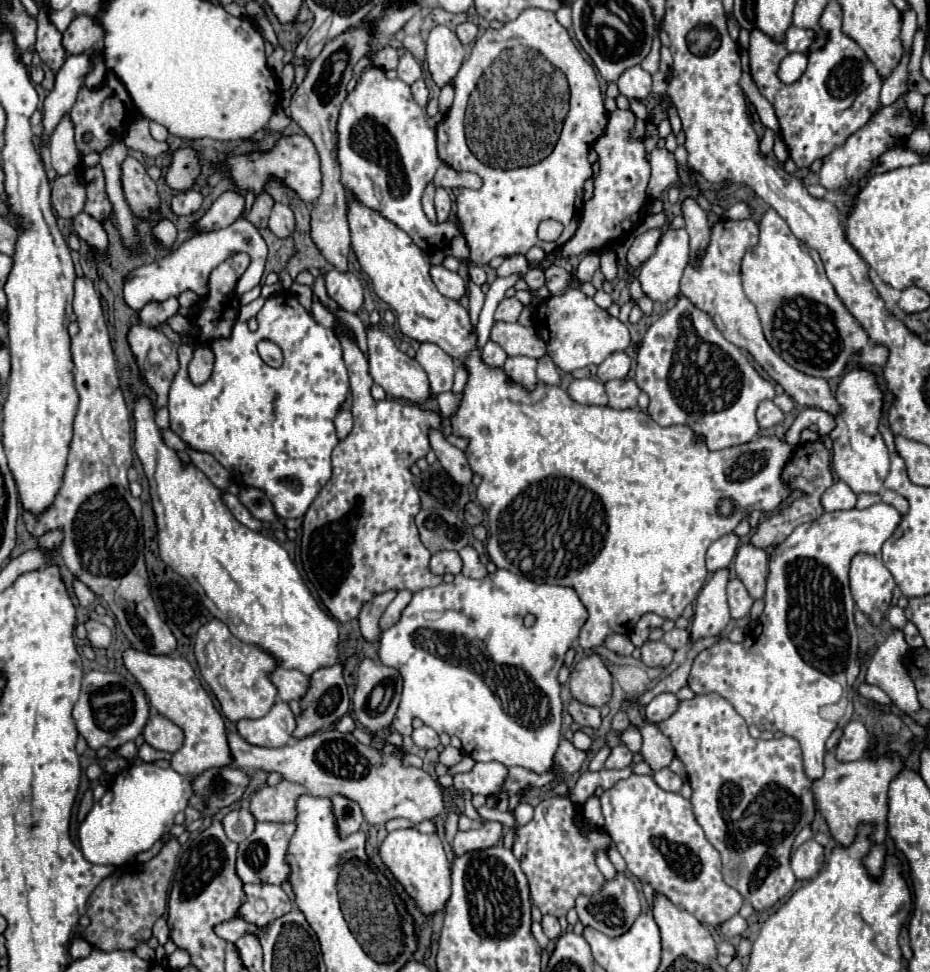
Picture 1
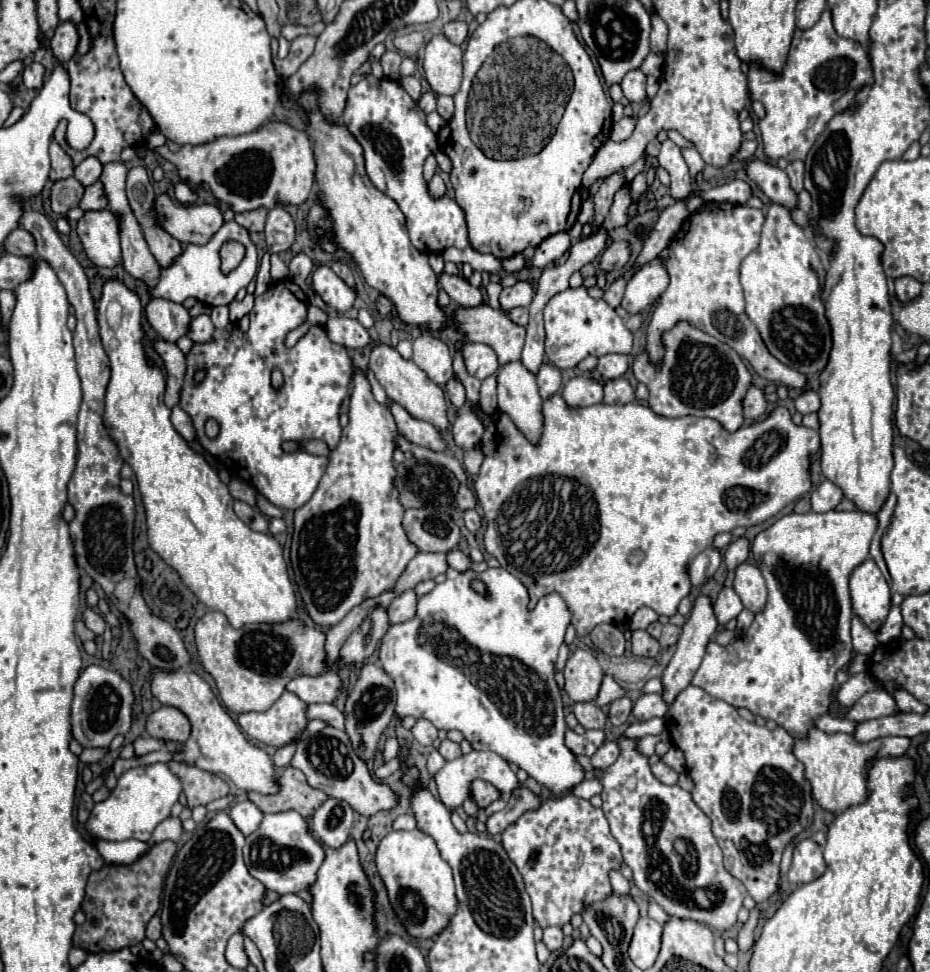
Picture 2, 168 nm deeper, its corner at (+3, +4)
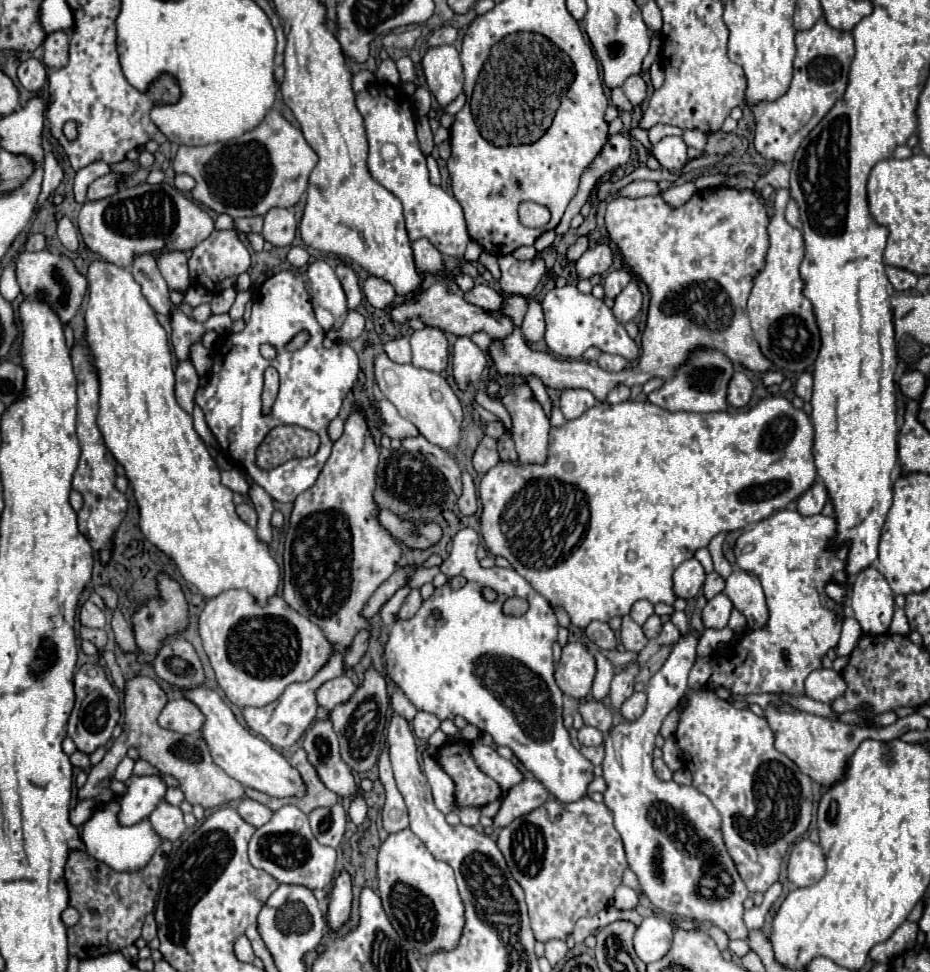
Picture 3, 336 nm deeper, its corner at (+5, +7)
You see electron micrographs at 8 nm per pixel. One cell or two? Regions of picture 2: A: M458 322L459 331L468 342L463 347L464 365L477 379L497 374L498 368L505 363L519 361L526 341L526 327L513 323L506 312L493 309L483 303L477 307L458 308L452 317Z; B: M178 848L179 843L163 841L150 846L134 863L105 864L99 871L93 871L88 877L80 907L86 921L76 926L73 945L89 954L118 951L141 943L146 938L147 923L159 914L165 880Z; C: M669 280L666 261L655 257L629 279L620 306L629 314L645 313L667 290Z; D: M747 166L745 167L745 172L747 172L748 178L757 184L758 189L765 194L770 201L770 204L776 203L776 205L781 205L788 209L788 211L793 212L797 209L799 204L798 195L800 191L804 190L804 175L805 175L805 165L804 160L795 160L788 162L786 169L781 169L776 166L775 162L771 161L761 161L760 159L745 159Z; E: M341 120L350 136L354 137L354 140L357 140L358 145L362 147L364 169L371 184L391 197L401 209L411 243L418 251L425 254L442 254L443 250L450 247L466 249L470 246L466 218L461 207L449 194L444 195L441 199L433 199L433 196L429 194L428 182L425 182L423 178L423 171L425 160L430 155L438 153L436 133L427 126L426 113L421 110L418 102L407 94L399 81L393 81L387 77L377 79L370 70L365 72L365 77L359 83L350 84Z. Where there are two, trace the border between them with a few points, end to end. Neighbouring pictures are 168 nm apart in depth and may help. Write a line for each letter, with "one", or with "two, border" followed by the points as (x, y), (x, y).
A: two, border (468, 342), (474, 341), (488, 344), (493, 349), (499, 366)
B: one
C: one
D: two, border (785, 170), (789, 179), (788, 182), (797, 195)
E: one

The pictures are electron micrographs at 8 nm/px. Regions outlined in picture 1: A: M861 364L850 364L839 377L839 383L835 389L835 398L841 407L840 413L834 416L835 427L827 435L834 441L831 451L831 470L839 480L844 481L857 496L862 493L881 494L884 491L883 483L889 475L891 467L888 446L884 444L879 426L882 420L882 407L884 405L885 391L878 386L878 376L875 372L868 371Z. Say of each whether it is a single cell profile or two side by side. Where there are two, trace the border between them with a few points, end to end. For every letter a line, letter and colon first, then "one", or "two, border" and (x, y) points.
A: one

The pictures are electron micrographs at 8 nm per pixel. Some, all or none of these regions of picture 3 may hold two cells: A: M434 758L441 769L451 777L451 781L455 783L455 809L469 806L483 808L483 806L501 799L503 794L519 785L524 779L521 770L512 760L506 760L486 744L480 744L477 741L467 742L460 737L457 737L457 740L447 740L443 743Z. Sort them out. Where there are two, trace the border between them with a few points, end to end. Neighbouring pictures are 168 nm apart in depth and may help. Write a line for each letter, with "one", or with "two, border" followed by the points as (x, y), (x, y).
A: two, border (472, 743), (470, 753), (474, 758), (474, 762), (500, 787), (503, 793)

